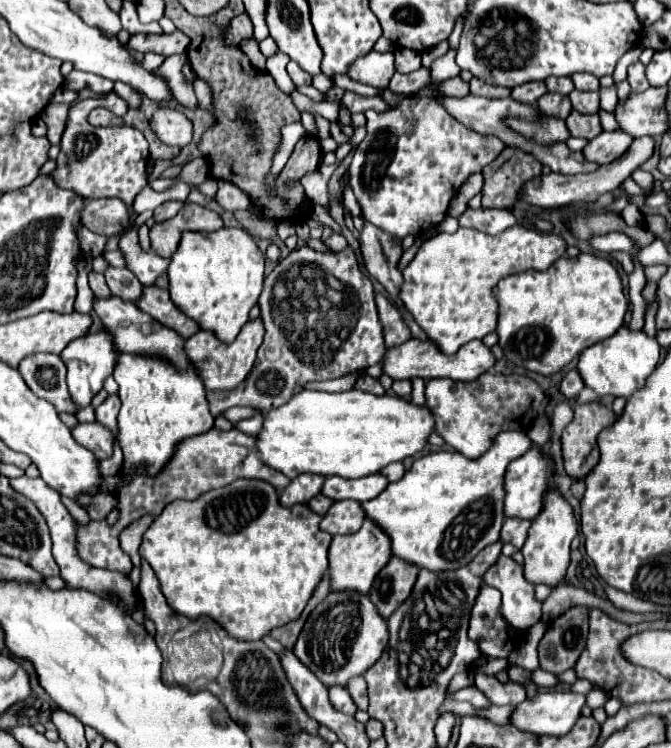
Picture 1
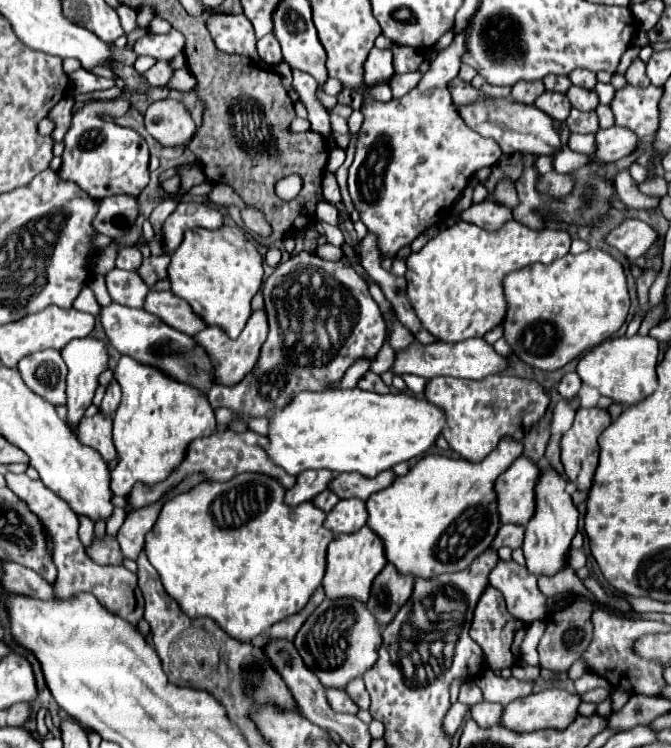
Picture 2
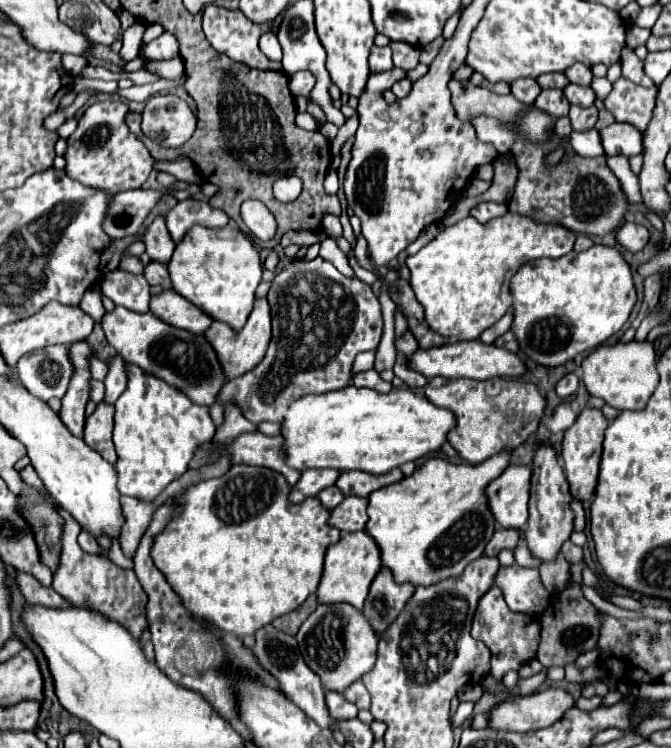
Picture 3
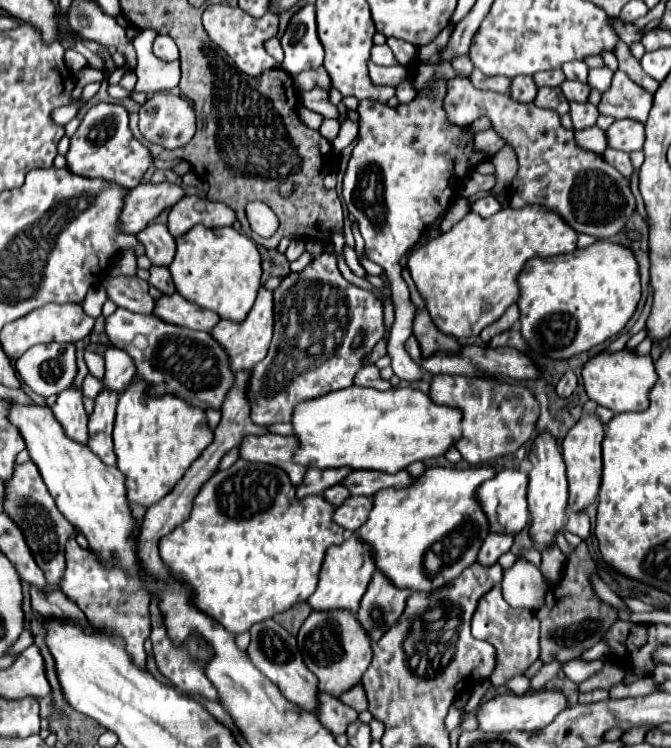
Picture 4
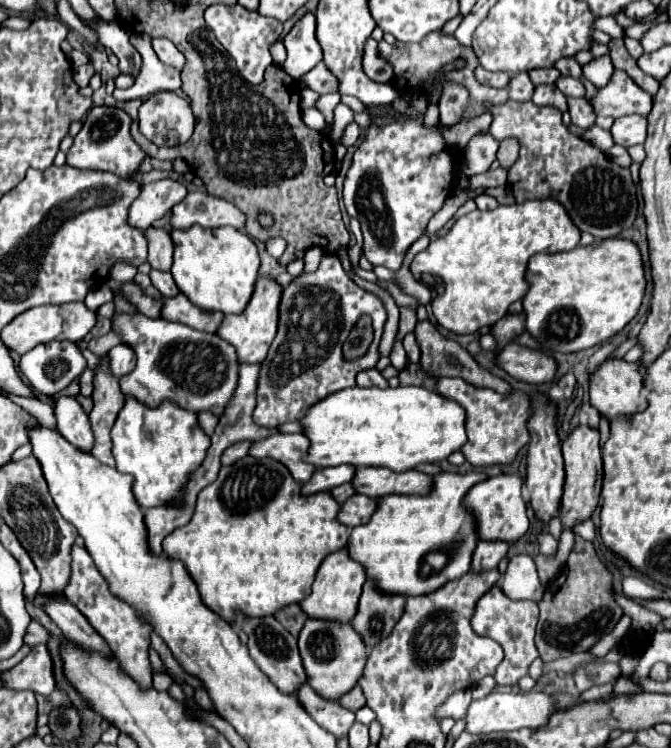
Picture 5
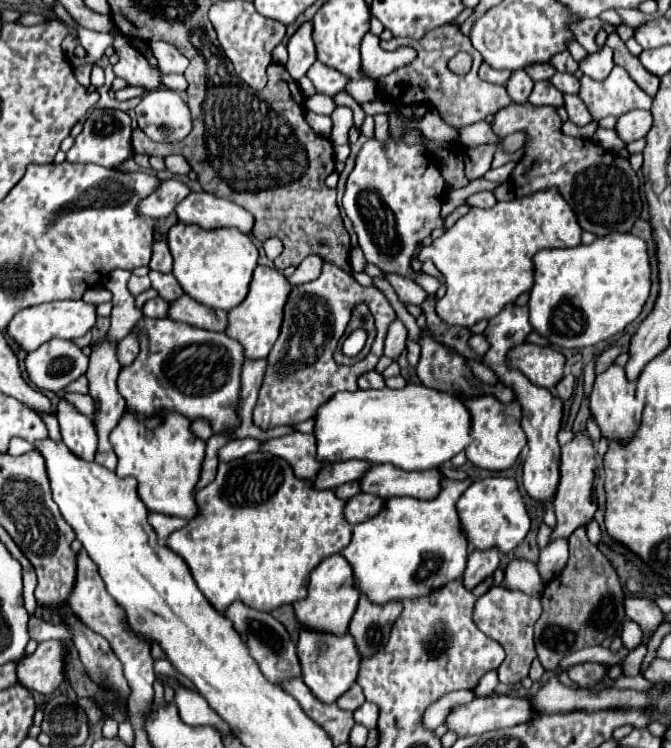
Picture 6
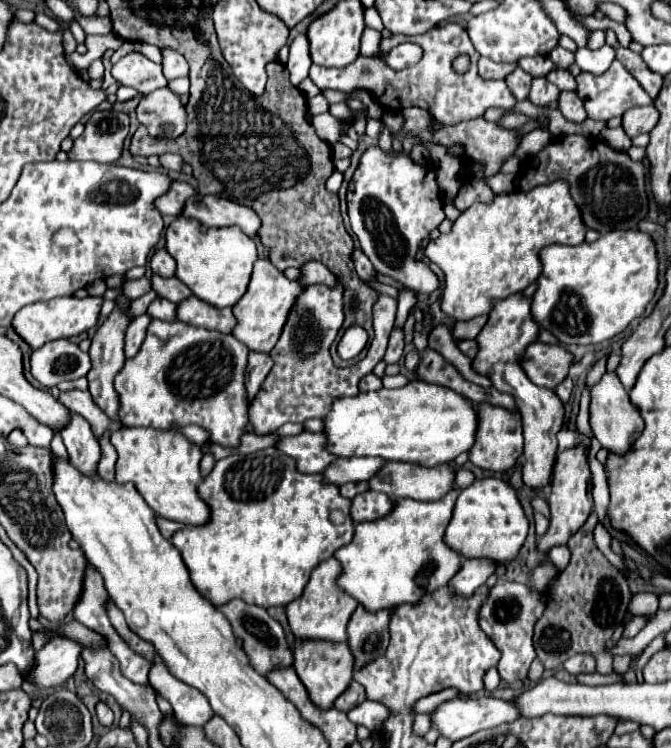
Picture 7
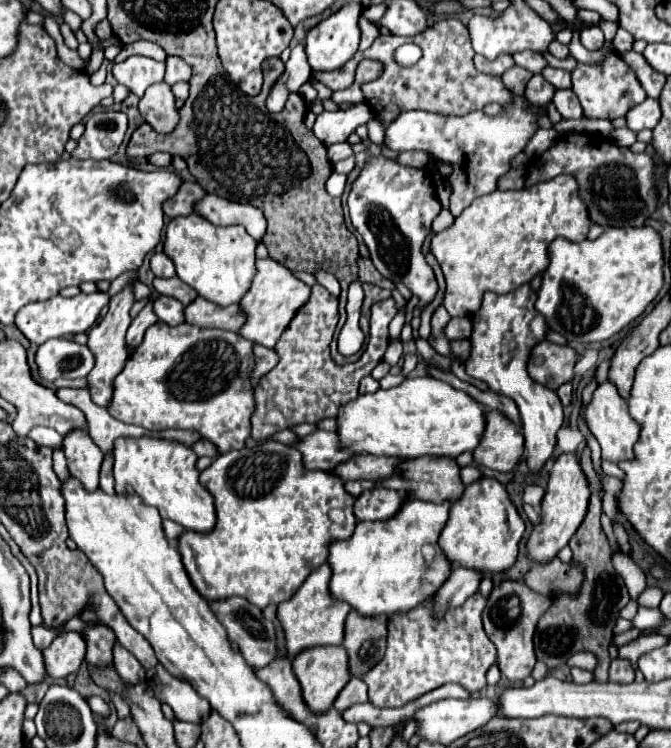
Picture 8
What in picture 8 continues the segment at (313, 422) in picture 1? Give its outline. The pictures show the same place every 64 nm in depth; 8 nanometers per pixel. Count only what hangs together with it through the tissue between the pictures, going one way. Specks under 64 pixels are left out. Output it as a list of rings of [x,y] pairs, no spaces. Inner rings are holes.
[[[424,376],[424,378],[406,378],[400,386],[396,388],[390,388],[390,390],[378,390],[374,394],[364,394],[364,396],[358,396],[354,402],[348,402],[342,406],[342,414],[338,416],[338,436],[340,436],[340,444],[344,448],[352,448],[356,454],[378,454],[378,456],[398,456],[398,458],[418,458],[418,456],[452,456],[456,458],[458,454],[466,452],[466,450],[474,450],[486,430],[486,414],[484,414],[484,408],[478,400],[474,400],[468,392],[462,392],[462,390],[456,390],[452,386],[448,386],[448,382],[438,382],[436,378],[430,378],[430,376]]]

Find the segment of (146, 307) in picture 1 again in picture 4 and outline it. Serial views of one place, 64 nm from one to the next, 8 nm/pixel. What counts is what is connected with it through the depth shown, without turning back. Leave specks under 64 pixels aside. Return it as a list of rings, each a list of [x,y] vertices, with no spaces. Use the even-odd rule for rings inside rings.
[[[174,292],[172,296],[160,296],[156,300],[154,314],[164,322],[174,322],[176,326],[186,326],[190,330],[206,330],[206,332],[210,332],[220,320],[218,314],[210,310],[200,310],[196,304],[188,302],[178,292]]]

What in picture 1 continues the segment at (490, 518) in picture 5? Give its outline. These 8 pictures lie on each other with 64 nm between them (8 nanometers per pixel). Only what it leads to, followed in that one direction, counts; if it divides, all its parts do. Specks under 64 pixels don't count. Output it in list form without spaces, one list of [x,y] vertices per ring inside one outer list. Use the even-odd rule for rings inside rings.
[[[530,448],[526,454],[512,460],[504,474],[504,490],[506,490],[504,518],[534,520],[542,510],[542,496],[550,486],[550,474],[552,474],[552,460],[546,454],[538,452],[536,448]]]

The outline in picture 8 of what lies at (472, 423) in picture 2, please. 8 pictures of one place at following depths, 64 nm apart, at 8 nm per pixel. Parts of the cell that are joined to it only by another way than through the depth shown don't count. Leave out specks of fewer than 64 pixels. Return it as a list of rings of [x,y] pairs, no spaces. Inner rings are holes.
[[[500,412],[486,414],[486,430],[482,442],[474,450],[474,460],[480,466],[510,472],[522,458],[524,436]]]

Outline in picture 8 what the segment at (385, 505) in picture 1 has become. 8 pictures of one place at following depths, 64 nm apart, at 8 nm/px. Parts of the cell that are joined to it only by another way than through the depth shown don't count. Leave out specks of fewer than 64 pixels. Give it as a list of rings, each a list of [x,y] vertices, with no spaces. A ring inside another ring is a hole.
[[[408,500],[400,512],[384,522],[358,522],[352,538],[330,542],[328,546],[328,566],[332,570],[330,578],[330,594],[332,598],[346,602],[352,606],[352,610],[358,610],[358,614],[366,618],[374,616],[394,616],[394,614],[406,614],[414,606],[422,604],[430,594],[434,594],[440,584],[448,578],[450,562],[438,548],[438,536],[448,520],[450,504],[432,504],[422,500]]]

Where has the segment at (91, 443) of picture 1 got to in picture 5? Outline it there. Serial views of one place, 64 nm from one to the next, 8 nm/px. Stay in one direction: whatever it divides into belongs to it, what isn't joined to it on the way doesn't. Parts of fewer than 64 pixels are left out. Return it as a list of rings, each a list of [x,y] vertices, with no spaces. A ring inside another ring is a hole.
[[[102,356],[100,366],[94,368],[92,400],[94,400],[94,408],[90,412],[90,424],[92,424],[94,438],[96,438],[92,456],[98,458],[102,464],[114,468],[110,430],[112,430],[126,398],[118,386],[118,378],[110,370],[108,356]]]

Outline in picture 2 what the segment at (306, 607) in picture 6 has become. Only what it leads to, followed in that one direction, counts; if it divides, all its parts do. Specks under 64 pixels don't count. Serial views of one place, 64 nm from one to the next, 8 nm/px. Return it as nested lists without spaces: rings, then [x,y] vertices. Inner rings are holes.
[[[364,526],[354,534],[338,534],[328,546],[326,574],[322,580],[326,598],[354,598],[358,602],[366,602],[372,580],[378,576],[378,572],[384,566],[386,566],[384,546],[368,526]]]

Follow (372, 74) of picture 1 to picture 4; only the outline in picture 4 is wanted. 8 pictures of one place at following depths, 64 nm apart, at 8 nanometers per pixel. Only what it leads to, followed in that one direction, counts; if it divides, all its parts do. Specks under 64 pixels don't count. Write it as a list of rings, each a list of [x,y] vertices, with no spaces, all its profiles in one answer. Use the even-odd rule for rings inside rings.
[[[374,44],[370,51],[370,59],[379,66],[389,67],[398,65],[398,60],[396,60],[394,52],[388,48],[388,44]]]

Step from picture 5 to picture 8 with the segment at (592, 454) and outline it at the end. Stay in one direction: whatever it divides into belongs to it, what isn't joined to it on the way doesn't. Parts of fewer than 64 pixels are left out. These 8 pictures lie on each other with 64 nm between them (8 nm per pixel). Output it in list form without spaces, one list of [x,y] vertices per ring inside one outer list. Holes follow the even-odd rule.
[[[560,454],[550,470],[546,494],[540,504],[542,520],[532,528],[526,542],[526,554],[532,564],[546,564],[558,556],[558,552],[568,544],[568,540],[574,536],[580,522],[584,520],[588,498],[590,498],[590,486],[580,470],[578,458],[574,454]]]

